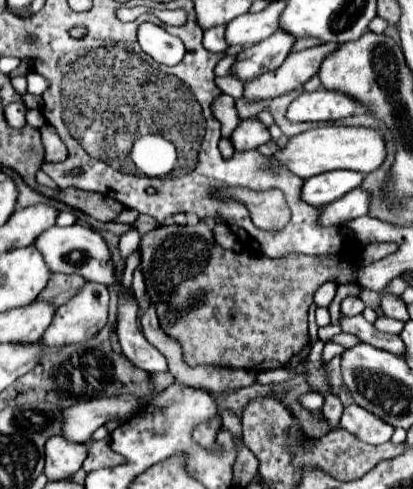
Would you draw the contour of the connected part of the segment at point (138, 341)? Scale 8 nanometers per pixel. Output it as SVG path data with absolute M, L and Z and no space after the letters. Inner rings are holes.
M120 284L116 292L118 292L118 326L116 326L118 330L116 332L118 332L118 342L122 346L124 356L146 372L152 372L152 374L168 372L166 358L150 342L146 342L144 334L138 328L136 298L126 294L126 290L122 290Z

